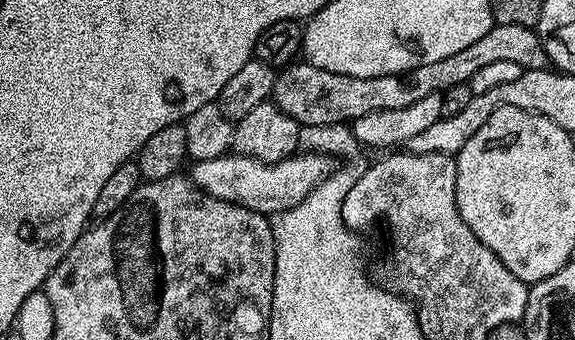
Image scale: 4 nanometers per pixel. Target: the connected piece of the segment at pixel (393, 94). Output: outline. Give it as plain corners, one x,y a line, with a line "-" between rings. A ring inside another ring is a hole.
493,23
483,38
466,46
466,50
450,54
450,58
442,58
438,62
426,62
426,66
418,66
398,76
347,76
322,70
307,62
293,62
277,71
270,100
305,129
324,128
327,124
347,125
371,112
400,110
402,106
410,106
429,94
442,94
454,86
467,84
470,78
474,78
475,72
493,62
515,62
526,70
548,68
550,64
535,27

